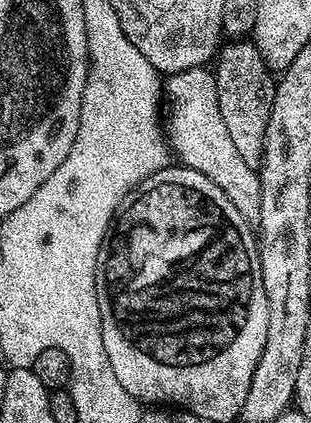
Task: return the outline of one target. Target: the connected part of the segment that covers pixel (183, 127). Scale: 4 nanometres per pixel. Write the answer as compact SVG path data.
M203 67L189 68L187 72L173 75L167 81L167 93L173 95L172 136L170 132L170 148L180 155L179 163L186 168L198 170L203 176L209 176L225 194L239 197L240 188L248 184L250 169L248 163L234 150L230 134L226 130L224 116L220 112L218 89L211 71Z

